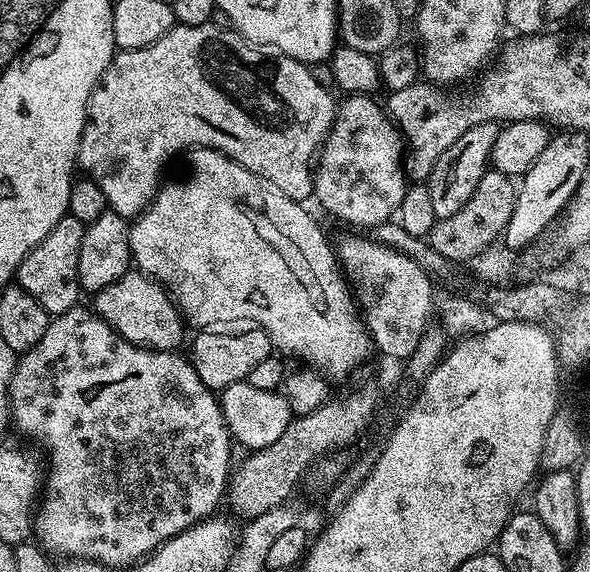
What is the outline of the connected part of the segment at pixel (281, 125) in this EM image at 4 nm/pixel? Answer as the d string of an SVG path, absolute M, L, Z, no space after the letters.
M177 24L167 32L167 36L159 36L159 40L155 40L155 44L147 44L147 48L135 48L134 50L122 50L114 53L113 62L105 69L103 76L97 82L97 87L93 89L93 95L89 97L89 113L85 115L85 131L81 137L77 161L80 169L85 169L82 171L88 178L95 184L99 184L105 197L106 207L114 210L126 220L138 217L149 207L149 203L152 202L157 187L162 181L161 169L176 154L182 153L181 155L184 155L186 152L202 146L218 150L220 154L226 154L228 158L235 160L251 173L275 184L275 188L279 188L279 192L283 192L287 196L305 200L305 197L310 197L313 194L315 159L318 157L325 137L333 126L333 121L337 119L338 99L335 100L329 95L330 87L328 85L325 87L323 83L317 82L316 76L309 71L312 69L306 63L288 58L285 54L266 52L262 47L255 46L246 38L242 38L236 30L226 28L224 25L222 25L223 27L213 25L183 26Z

